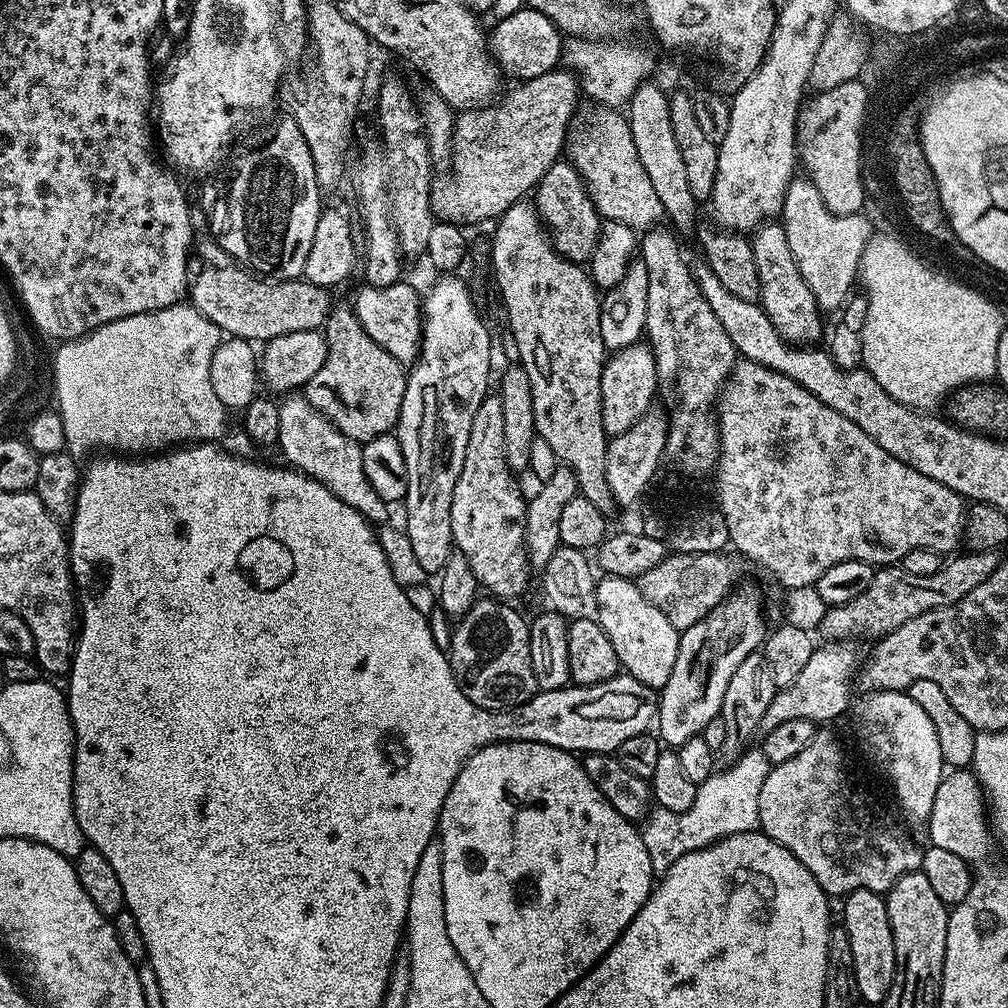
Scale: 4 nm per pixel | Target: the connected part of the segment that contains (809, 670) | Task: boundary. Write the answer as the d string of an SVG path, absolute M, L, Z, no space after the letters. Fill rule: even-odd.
M837 640L817 647L806 661L806 666L799 672L798 678L786 687L776 691L766 709L766 714L760 723L760 732L774 730L781 722L791 722L794 718L806 718L817 726L827 725L828 720L836 720L840 715L847 713L850 701L853 699L854 681L857 679L862 663L862 652L850 640ZM852 696L852 697L851 697ZM849 699L849 700L848 700Z

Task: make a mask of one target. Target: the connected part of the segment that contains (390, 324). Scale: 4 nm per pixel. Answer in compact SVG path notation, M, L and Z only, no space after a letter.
M399 282L385 288L361 286L356 297L350 301L352 313L362 322L362 330L386 350L398 363L411 366L420 353L420 330L422 327L422 296L406 282Z

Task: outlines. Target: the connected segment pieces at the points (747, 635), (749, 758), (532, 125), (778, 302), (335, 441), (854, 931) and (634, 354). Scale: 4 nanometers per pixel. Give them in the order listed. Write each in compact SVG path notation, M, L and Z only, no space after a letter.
M743 586L737 587L727 600L710 610L697 624L680 632L678 658L674 658L670 682L658 692L658 736L665 745L678 746L701 735L706 722L719 716L734 670L763 645L765 635L760 596L754 589Z
M749 747L739 760L728 766L726 772L717 770L710 778L706 778L706 782L696 785L694 803L690 810L675 812L659 806L653 807L642 824L646 854L650 854L653 873L663 874L684 854L702 850L715 840L721 840L730 834L757 831L760 826L758 794L762 794L762 785L766 782L769 767L763 747Z
M557 70L554 72L547 72L546 74L538 74L538 78L525 80L519 86L516 86L513 92L506 92L507 91L495 101L494 106L469 108L461 111L459 115L455 117L454 127L452 129L452 163L450 165L450 171L444 174L449 174L449 176L444 176L441 180L439 177L431 186L432 215L437 221L443 222L445 225L469 226L468 224L480 224L483 220L489 220L489 222L495 221L506 210L510 210L510 206L521 203L521 201L527 197L524 195L526 195L527 192L529 195L529 193L535 189L536 185L540 183L540 179L546 174L546 170L550 170L550 166L554 166L557 160L561 159L562 153L565 151L568 126L572 121L574 113L577 111L576 99L581 99L582 96L580 81L577 79L577 74L571 70Z
M765 222L759 225L751 233L750 243L760 283L758 303L764 309L766 318L774 322L774 330L778 330L780 337L790 346L819 345L820 335L824 336L826 332L823 320L825 317L798 270L798 262L794 262L794 254L790 254L790 242L786 242L783 223Z
M288 394L279 401L280 409L278 410L278 451L285 456L287 463L295 468L297 472L303 472L304 475L322 482L334 498L342 498L346 506L354 506L358 514L362 514L370 522L384 522L389 518L388 508L389 501L378 498L374 486L370 486L370 478L366 478L366 469L362 466L362 447L356 441L346 438L332 425L318 410L314 410L308 404L308 400L303 394Z
M854 890L843 897L842 927L850 934L850 950L854 954L854 975L858 978L858 994L866 1005L883 1005L886 994L896 977L896 951L890 918L886 914L885 897L879 892Z
M637 342L611 353L605 359L602 370L602 426L607 436L626 434L634 422L638 422L653 407L658 381L654 354L647 343Z

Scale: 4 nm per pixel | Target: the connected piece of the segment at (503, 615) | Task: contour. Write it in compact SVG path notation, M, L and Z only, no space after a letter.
M500 598L477 599L467 614L455 621L452 645L446 648L462 694L466 694L474 706L482 706L491 712L518 706L538 691L530 658L529 621L524 621L508 604L511 603Z

